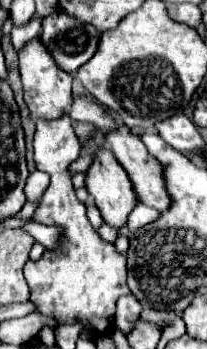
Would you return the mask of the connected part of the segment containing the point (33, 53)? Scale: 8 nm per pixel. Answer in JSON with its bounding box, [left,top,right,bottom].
[20,38,74,120]

